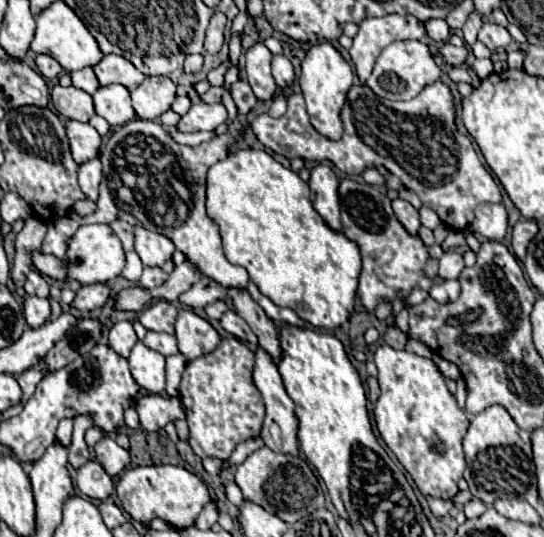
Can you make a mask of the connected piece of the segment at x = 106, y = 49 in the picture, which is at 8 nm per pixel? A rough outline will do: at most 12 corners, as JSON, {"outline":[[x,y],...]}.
{"outline":[[100,32],[94,34],[103,54],[123,55],[116,44],[106,42]]}

